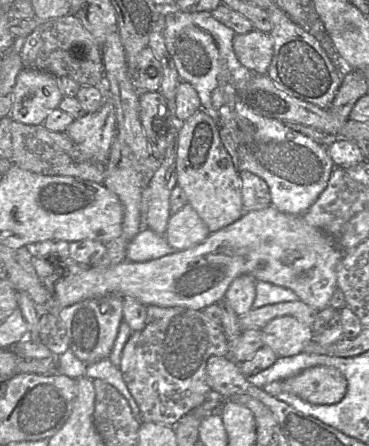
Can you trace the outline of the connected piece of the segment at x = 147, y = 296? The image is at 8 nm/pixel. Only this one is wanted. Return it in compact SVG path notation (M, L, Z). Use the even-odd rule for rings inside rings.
M270 205L261 210L245 211L235 222L209 233L201 243L154 260L131 262L126 259L110 267L84 266L74 262L70 257L57 260L33 256L31 262L41 285L48 293L48 301L44 307L49 312L57 312L86 299L109 295L133 297L145 306L203 310L222 300L231 282L240 275L249 275L255 280L288 288L296 293L300 301L320 311L329 306L329 301L338 287L336 268L343 254L332 237L308 225L302 215L285 214Z

